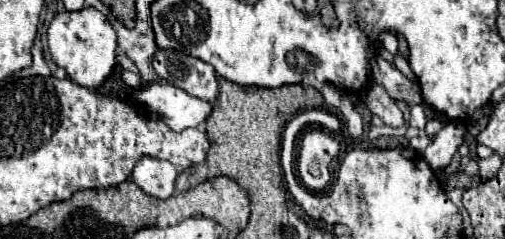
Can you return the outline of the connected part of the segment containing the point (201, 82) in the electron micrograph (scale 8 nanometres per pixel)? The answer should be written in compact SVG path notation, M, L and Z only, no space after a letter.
M161 49L155 53L153 69L163 81L187 91L193 97L209 103L217 99L219 89L215 69L201 59L195 59L181 51Z

